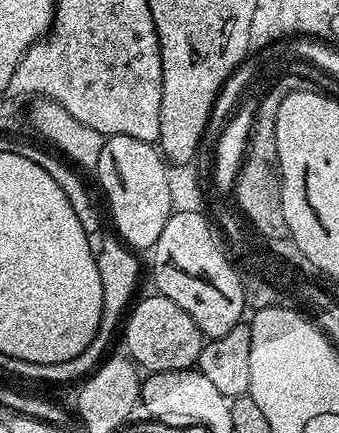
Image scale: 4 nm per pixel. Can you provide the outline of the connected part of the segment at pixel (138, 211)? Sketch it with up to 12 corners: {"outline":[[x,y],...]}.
{"outline":[[109,135],[94,174],[111,226],[151,249],[172,215],[153,144]]}

